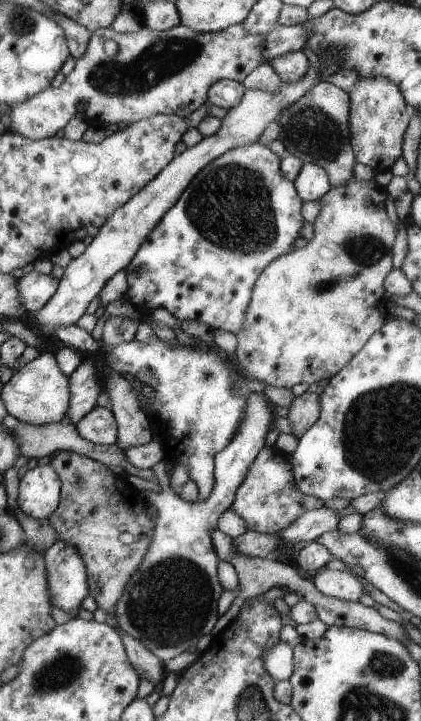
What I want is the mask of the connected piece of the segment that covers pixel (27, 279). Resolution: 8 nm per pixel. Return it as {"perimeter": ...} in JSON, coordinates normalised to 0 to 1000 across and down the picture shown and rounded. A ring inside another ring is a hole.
{"perimeter":[[[83,376],[38,390],[52,426],[67,437],[90,431],[126,411],[138,398],[135,387]]]}

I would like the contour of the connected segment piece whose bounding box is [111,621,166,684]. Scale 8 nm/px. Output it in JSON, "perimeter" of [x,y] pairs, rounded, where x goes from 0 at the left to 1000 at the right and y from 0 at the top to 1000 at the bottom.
{"perimeter":[[[268,861],[264,868],[280,874],[285,879],[302,915],[309,922],[321,928],[321,932],[333,938],[366,946],[366,949],[382,947],[394,931],[387,924],[387,918],[378,915],[356,902],[340,896],[330,886],[306,882],[299,877],[292,877],[278,871],[280,865]]]}

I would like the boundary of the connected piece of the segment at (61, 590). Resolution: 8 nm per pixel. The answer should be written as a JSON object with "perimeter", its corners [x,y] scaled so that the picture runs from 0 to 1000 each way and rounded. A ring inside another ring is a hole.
{"perimeter":[[[135,748],[100,767],[119,836],[154,849],[185,849],[192,832],[209,825],[207,795],[185,763],[162,752]]]}

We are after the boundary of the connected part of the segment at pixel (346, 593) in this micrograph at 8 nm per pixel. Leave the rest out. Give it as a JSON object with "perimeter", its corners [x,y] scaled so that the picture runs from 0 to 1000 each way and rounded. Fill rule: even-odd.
{"perimeter":[[[774,786],[762,788],[741,806],[762,824],[822,834],[853,832],[862,825],[860,817],[867,816],[838,796],[781,791]]]}

